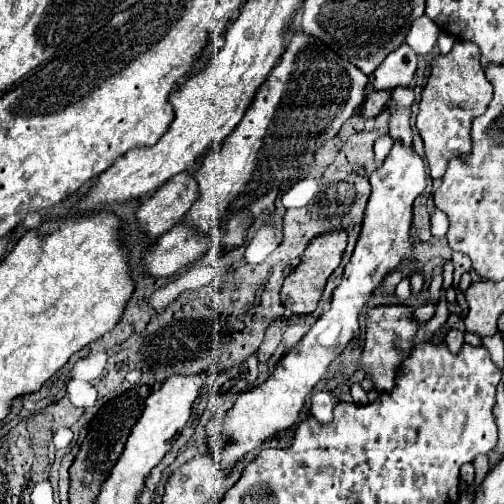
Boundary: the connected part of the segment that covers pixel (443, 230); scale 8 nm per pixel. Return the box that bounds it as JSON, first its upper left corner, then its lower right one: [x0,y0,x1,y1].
[430,209,448,237]

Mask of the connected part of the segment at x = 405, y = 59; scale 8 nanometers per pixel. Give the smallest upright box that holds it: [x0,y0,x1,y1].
[374,43,418,89]

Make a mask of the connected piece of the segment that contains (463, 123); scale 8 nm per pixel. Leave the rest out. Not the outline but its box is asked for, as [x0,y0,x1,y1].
[416,41,492,179]

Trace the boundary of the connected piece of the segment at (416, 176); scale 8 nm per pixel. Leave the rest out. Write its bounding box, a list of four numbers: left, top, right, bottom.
[206,141,426,469]

